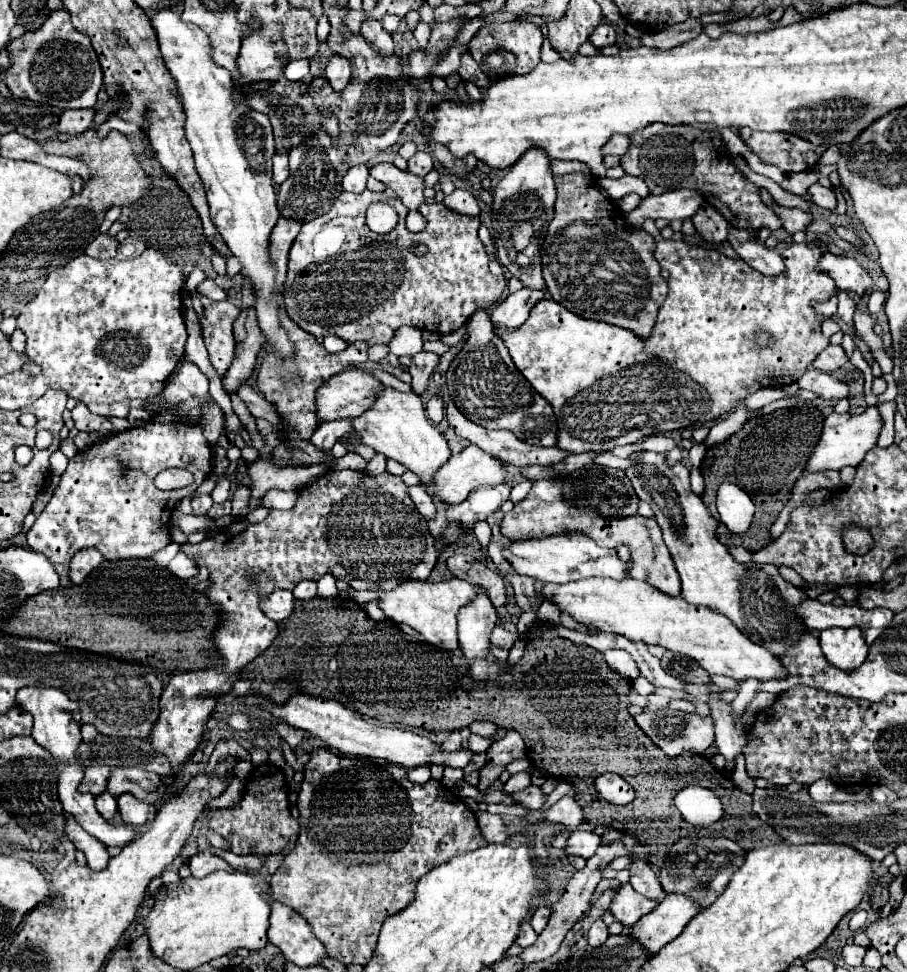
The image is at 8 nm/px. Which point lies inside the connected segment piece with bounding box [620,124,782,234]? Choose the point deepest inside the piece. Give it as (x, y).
(673, 157)

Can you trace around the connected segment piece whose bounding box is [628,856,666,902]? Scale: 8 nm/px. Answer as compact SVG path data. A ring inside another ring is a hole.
M630 856L630 858L632 858L632 864L628 866L628 870L630 870L632 888L650 900L662 902L666 898L666 892L662 890L660 882L658 882L656 874L652 872L652 868L648 866L648 862L638 856Z

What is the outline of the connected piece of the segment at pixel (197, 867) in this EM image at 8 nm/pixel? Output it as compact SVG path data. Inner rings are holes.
M204 850L204 852L198 852L196 856L192 856L188 860L188 866L192 870L192 876L194 878L204 878L216 870L232 870L232 866L228 862L224 862L220 856L212 854L210 850Z

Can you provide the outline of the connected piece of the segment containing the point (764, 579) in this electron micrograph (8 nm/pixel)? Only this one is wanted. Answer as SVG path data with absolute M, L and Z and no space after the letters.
M640 452L638 462L624 470L640 500L648 502L664 532L664 542L672 554L682 580L682 598L688 604L708 606L728 616L742 634L764 646L772 654L784 654L804 632L808 632L794 612L806 594L786 582L776 566L770 564L738 564L716 538L718 520L712 518L702 498L690 488L690 470L684 464L666 464L666 456L658 452Z

